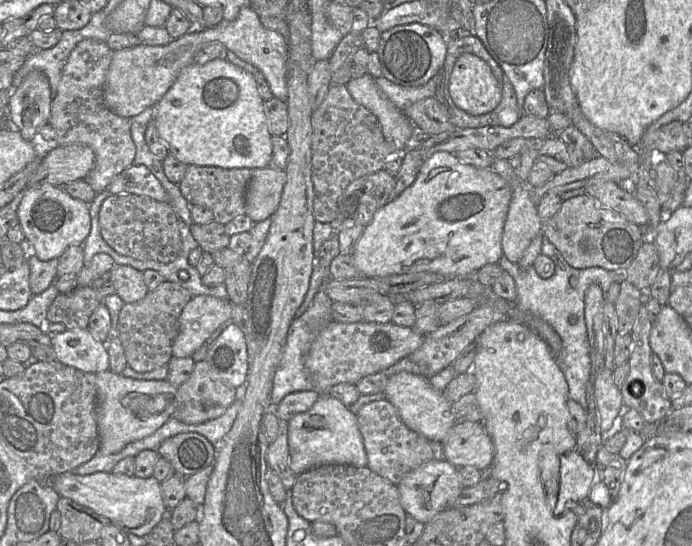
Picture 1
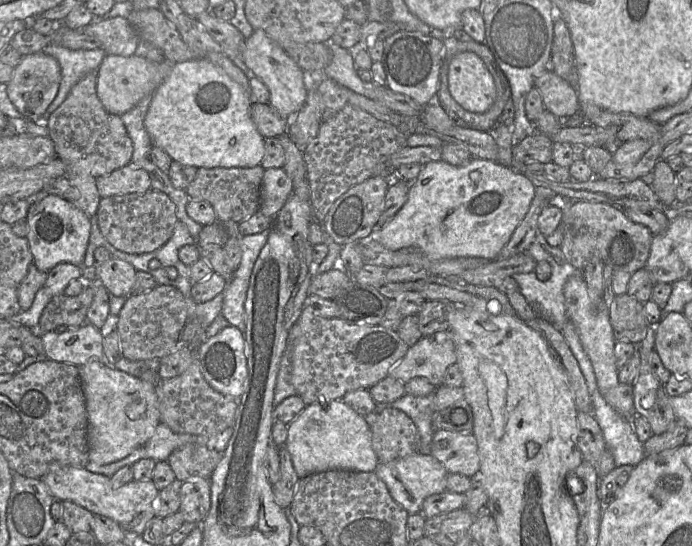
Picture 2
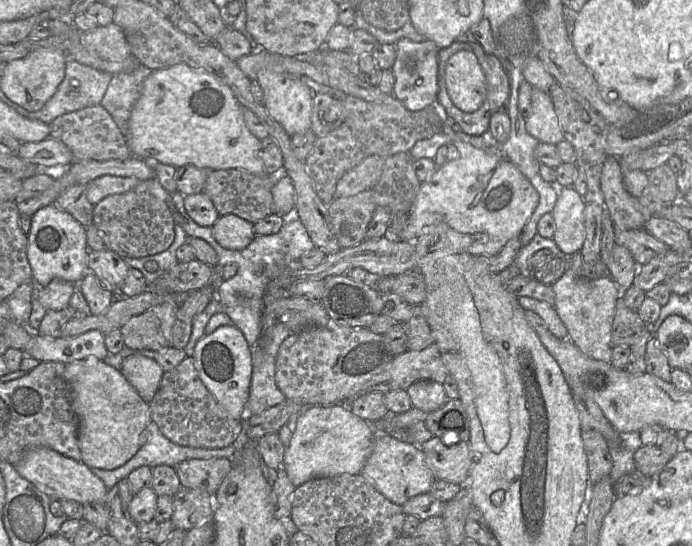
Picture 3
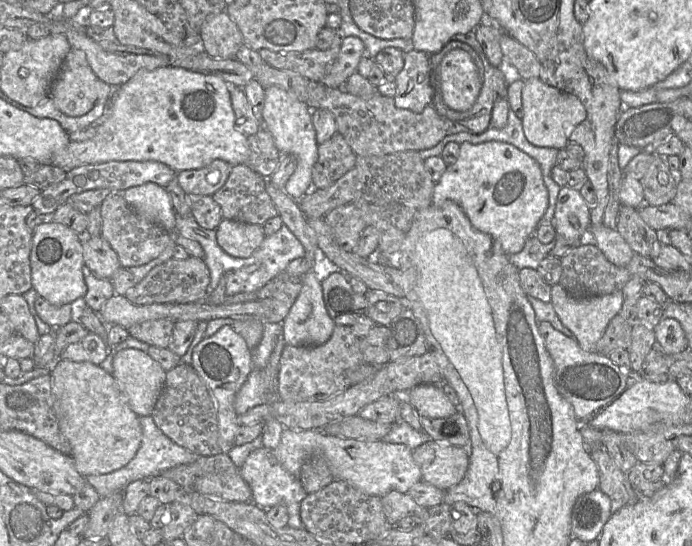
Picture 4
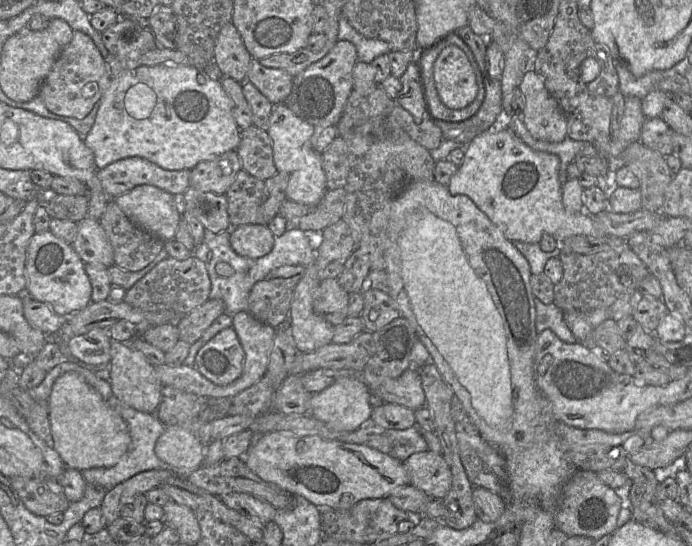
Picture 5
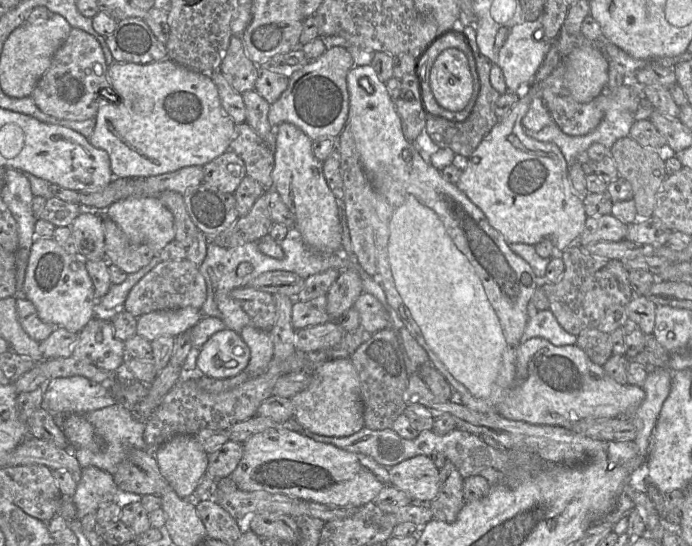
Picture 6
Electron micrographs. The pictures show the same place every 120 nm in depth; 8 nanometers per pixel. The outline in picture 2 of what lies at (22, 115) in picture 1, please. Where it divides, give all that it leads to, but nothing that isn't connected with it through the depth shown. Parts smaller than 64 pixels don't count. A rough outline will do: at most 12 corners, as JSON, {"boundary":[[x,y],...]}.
{"boundary":[[22,57],[8,98],[29,121],[46,112],[61,82],[58,61]]}

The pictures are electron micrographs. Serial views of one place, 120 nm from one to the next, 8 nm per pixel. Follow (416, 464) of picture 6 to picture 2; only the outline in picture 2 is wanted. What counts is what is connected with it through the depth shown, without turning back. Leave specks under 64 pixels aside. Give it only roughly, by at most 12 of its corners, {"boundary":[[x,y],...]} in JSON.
{"boundary":[[435,430],[430,454],[448,474],[479,473],[472,433]]}

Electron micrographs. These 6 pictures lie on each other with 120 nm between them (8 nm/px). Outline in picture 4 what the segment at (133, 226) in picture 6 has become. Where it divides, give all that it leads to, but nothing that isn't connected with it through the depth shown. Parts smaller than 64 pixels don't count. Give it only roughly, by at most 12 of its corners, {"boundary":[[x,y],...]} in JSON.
{"boundary":[[148,182],[122,195],[139,215],[171,233],[177,213],[164,187]]}

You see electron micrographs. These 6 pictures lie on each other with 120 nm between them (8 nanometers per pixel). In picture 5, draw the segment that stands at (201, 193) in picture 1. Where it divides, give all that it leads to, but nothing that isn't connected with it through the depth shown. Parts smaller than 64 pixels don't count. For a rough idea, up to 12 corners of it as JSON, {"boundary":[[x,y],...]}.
{"boundary":[[241,169],[225,193],[232,227],[262,224],[265,181]]}

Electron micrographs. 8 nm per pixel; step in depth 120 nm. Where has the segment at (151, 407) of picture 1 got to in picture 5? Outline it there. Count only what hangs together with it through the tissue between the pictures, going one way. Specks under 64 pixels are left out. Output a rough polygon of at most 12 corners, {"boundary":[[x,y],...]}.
{"boundary":[[76,372],[48,400],[53,448],[66,467],[110,468],[128,426]]}

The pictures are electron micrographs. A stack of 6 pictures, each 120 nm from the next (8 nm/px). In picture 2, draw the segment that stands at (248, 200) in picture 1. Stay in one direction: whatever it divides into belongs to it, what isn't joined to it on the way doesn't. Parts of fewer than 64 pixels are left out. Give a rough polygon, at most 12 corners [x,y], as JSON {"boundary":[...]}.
{"boundary":[[283,168],[265,169],[259,211],[274,218],[293,192]]}

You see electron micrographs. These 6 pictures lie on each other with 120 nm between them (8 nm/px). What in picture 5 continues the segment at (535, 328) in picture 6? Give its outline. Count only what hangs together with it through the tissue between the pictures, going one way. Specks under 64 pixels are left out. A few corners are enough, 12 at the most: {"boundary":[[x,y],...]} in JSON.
{"boundary":[[535,297],[538,334],[549,329],[565,343],[577,342],[554,302]]}

